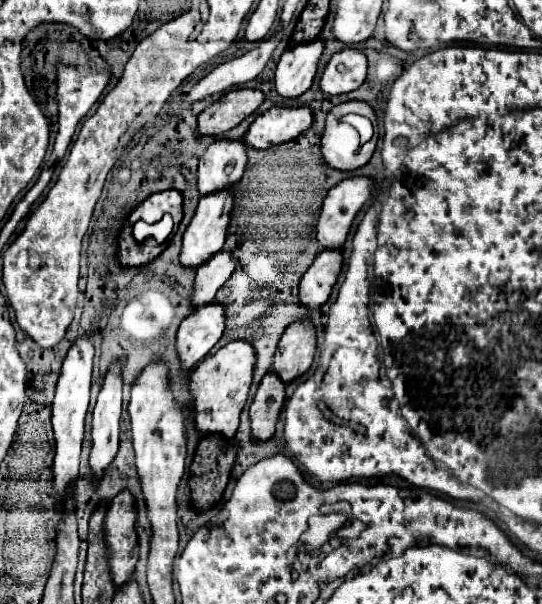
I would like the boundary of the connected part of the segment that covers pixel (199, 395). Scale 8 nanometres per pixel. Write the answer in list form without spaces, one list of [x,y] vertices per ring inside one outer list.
[[[233,340],[223,346],[217,354],[205,356],[195,372],[191,374],[191,394],[195,402],[195,424],[203,434],[223,434],[233,438],[239,426],[239,414],[247,402],[253,370],[255,370],[255,348],[249,340]]]

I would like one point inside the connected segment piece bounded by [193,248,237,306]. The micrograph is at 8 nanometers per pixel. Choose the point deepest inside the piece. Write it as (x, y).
(211, 275)

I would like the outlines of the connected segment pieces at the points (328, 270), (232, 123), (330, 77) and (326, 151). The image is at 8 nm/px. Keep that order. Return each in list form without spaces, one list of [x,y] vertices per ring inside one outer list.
[[[329,248],[317,254],[311,268],[303,274],[299,284],[299,298],[309,308],[319,308],[327,302],[333,284],[343,266],[341,248]]]
[[[239,88],[225,92],[217,102],[205,108],[199,116],[199,134],[217,136],[235,128],[253,114],[265,100],[265,94],[255,88]]]
[[[357,48],[335,52],[321,76],[321,90],[327,94],[343,94],[359,88],[367,76],[367,56]]]
[[[349,100],[349,102],[337,104],[329,112],[325,132],[321,136],[321,152],[323,152],[323,158],[327,160],[327,164],[333,168],[339,168],[339,170],[355,170],[355,168],[367,164],[369,158],[373,156],[373,150],[377,144],[377,136],[373,136],[369,142],[365,142],[359,148],[359,134],[355,132],[355,128],[341,122],[341,116],[345,116],[349,112],[367,116],[369,120],[377,120],[375,110],[363,100]]]

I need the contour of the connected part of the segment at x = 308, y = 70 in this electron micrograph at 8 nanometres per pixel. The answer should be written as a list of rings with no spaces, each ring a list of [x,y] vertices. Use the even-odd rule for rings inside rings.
[[[321,38],[287,48],[281,54],[281,60],[275,70],[277,92],[281,96],[295,98],[303,94],[305,90],[309,90],[323,50],[325,50],[325,42]]]

